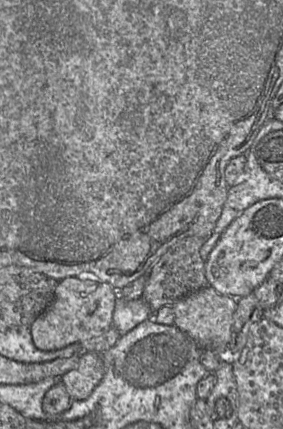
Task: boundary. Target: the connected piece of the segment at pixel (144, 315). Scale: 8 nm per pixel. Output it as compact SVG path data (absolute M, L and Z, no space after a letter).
M120 296L117 297L112 326L119 331L121 336L150 318L152 318L152 310L142 298L125 300Z

